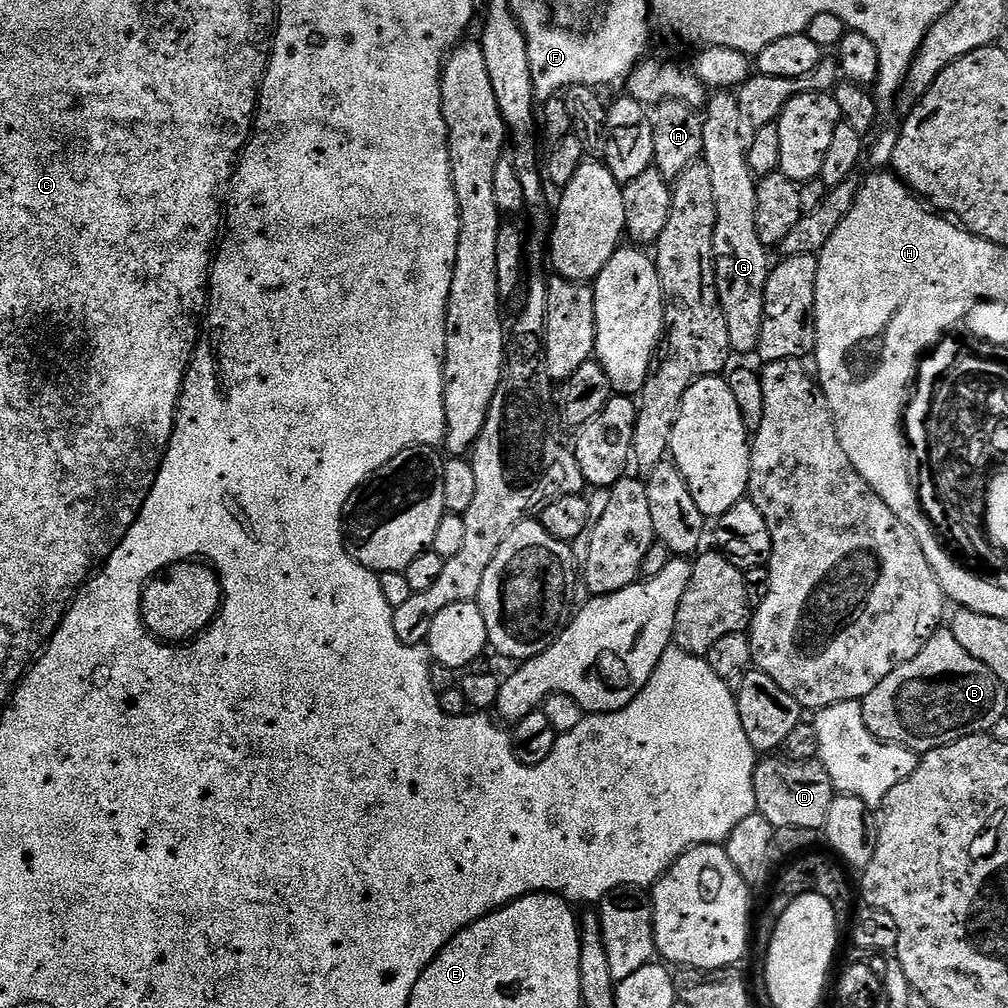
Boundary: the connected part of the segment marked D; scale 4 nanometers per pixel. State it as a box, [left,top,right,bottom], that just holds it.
[754,758,834,830]

